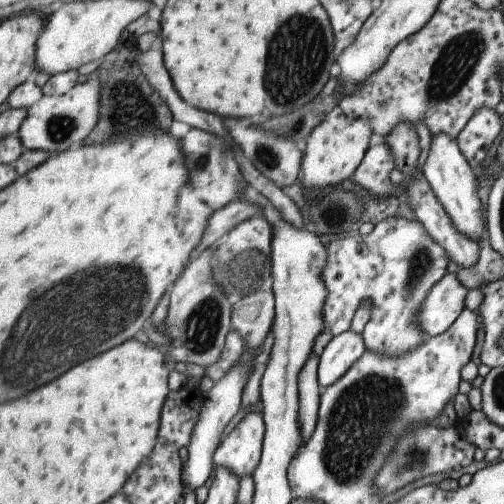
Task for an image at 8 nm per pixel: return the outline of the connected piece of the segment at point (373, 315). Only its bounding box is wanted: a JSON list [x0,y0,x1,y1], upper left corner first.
[323,217,448,357]

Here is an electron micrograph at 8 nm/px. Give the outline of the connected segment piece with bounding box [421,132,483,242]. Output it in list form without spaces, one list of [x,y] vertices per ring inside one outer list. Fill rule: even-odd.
[[[444,132],[430,134],[427,156],[422,166],[422,173],[429,183],[433,194],[449,215],[453,226],[475,242],[481,236],[483,220],[481,220],[481,208],[477,198],[477,182],[468,161],[461,154],[458,144]]]

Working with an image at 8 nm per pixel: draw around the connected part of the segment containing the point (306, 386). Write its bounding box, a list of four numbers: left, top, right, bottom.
[298,355,319,447]

